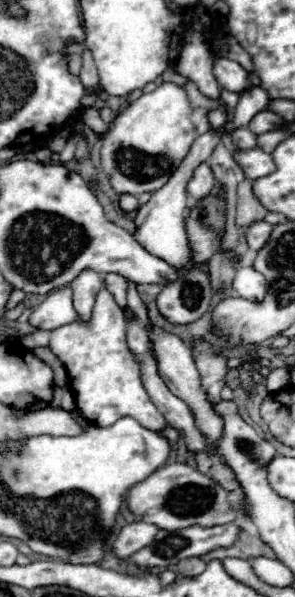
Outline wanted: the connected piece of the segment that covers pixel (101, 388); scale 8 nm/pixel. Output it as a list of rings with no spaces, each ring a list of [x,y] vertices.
[[[102,286],[102,290],[96,296],[92,322],[88,322],[88,326],[72,322],[52,330],[48,348],[52,348],[52,352],[66,366],[70,388],[74,390],[76,396],[76,408],[88,422],[96,426],[112,426],[120,418],[132,416],[144,428],[150,430],[162,430],[166,426],[166,420],[148,398],[142,386],[140,366],[134,362],[126,346],[124,310],[118,308],[112,292],[106,286]]]

